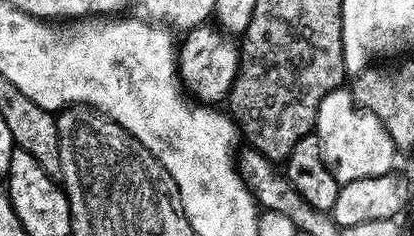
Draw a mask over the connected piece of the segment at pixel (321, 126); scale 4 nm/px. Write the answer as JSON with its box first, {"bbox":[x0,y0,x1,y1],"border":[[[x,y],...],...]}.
{"bbox":[313,87,397,185],"border":[[[346,87],[334,88],[321,102],[313,132],[321,142],[323,161],[339,185],[357,178],[385,176],[394,169],[397,149],[393,138],[374,114],[355,103]]]}

